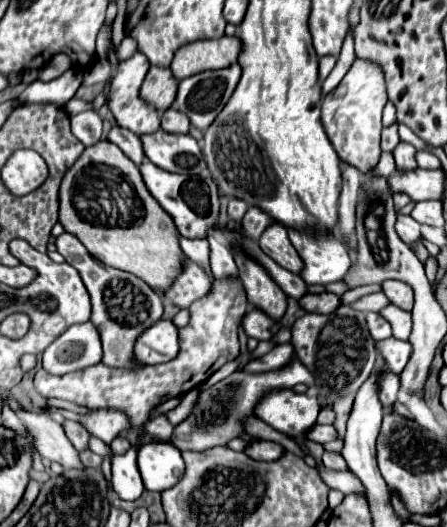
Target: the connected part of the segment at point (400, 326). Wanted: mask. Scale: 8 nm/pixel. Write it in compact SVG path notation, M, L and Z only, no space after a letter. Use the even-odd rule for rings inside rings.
M389 305L381 311L381 315L391 323L393 327L393 337L407 341L411 335L411 313L405 309L399 309L397 305Z

